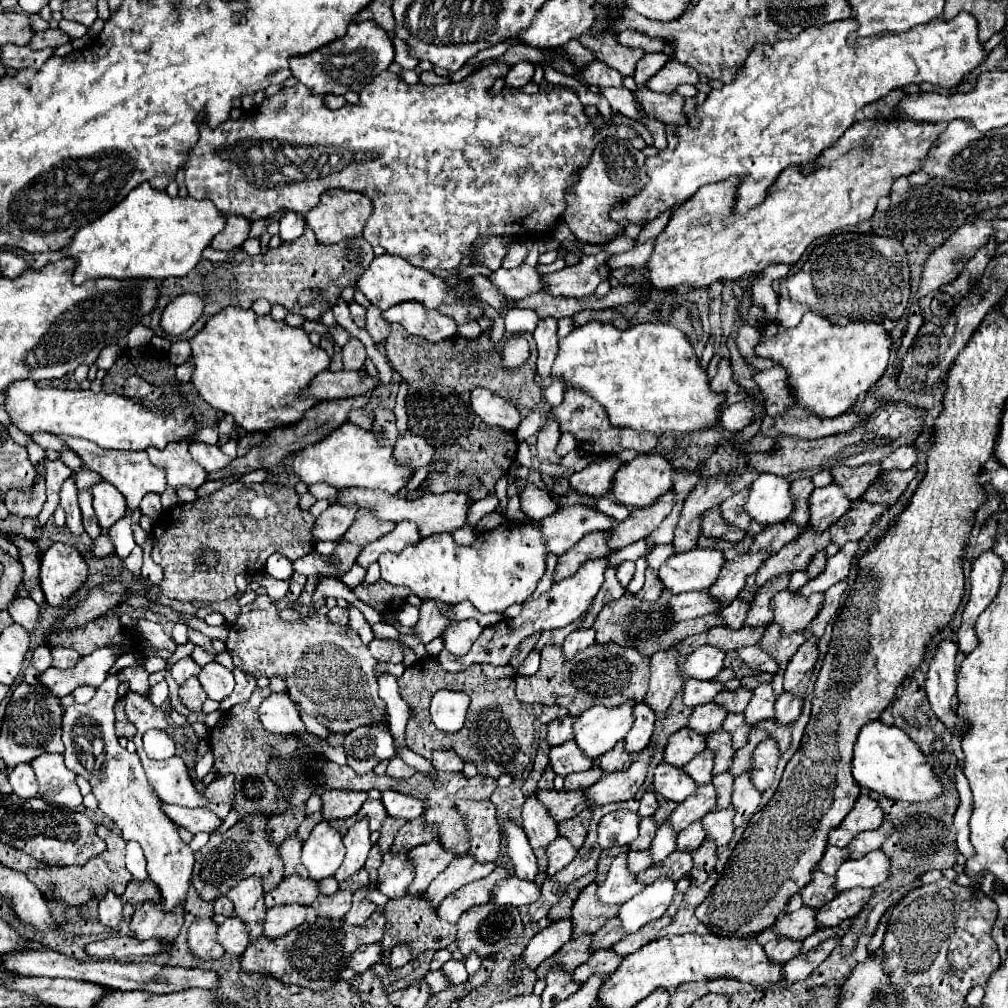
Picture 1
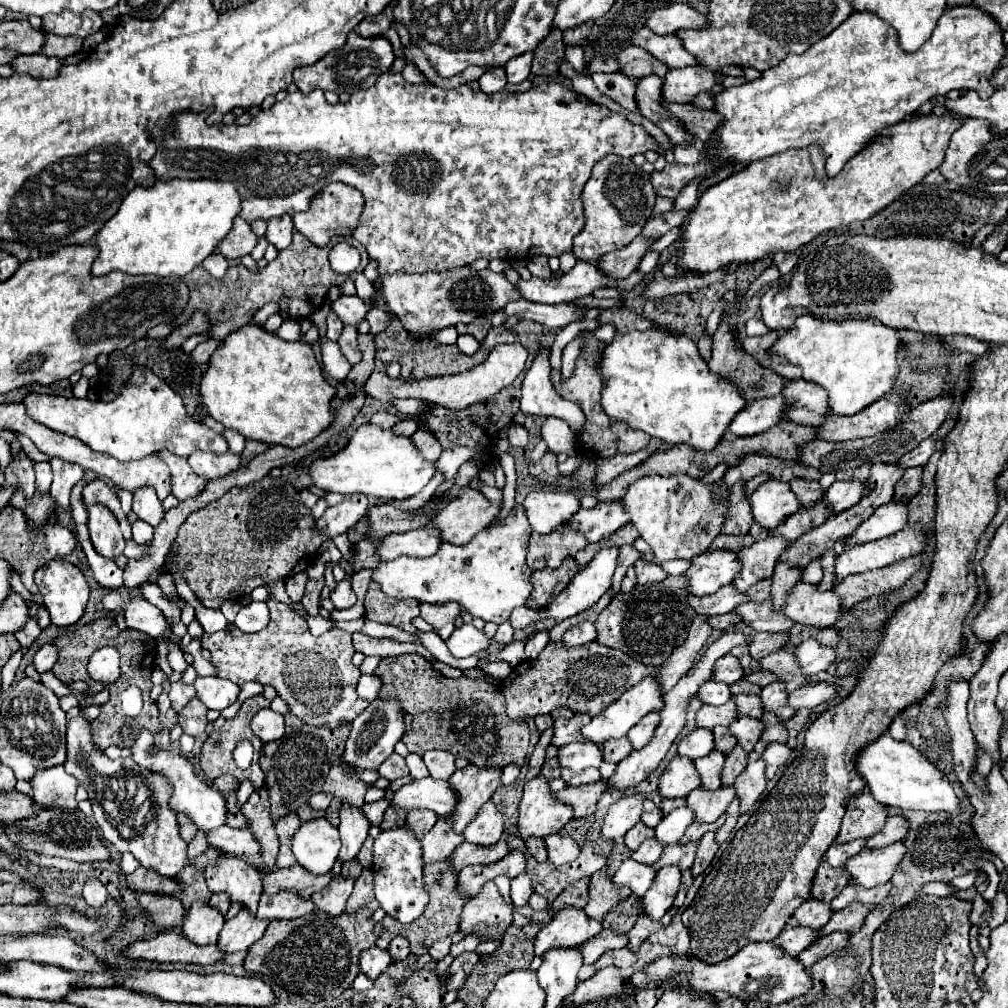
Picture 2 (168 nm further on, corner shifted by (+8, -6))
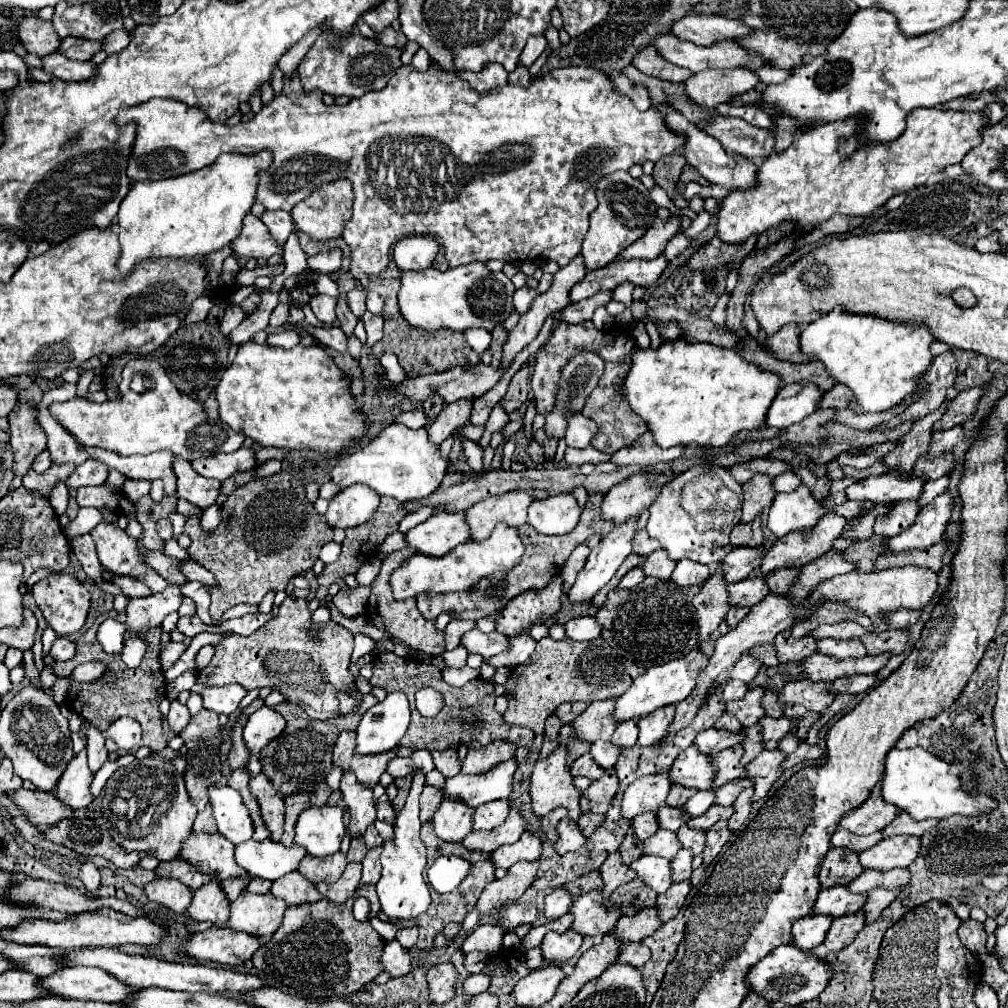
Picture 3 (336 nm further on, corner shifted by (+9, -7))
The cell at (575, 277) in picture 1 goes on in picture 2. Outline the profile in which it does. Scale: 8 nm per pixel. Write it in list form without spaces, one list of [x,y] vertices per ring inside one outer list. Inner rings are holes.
[[[637,236],[629,246],[605,254],[605,258],[601,258],[599,262],[599,268],[613,278],[627,278],[633,270],[637,270],[641,258],[649,252],[649,246],[653,242],[655,238]]]

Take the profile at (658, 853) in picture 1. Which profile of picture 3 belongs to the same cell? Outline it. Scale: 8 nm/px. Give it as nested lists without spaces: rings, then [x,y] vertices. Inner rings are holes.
[[[706,789],[706,791],[698,791],[690,801],[686,801],[686,805],[682,807],[688,815],[688,819],[692,817],[700,817],[702,813],[706,813],[706,809],[714,803],[714,789]]]

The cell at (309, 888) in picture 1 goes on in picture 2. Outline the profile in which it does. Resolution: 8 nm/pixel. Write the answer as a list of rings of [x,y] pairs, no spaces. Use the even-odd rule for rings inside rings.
[[[301,864],[273,870],[263,874],[263,892],[277,894],[277,890],[297,890],[303,898],[311,898],[313,892],[323,890],[331,882],[333,874],[311,874]]]

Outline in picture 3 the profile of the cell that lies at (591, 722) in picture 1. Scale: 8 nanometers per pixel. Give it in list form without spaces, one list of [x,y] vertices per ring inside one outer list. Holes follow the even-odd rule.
[[[694,649],[688,655],[684,655],[682,659],[672,659],[664,665],[650,667],[644,675],[634,679],[632,687],[622,697],[616,699],[616,709],[612,713],[612,719],[616,723],[624,723],[628,719],[642,719],[644,715],[650,715],[652,711],[660,709],[664,705],[674,705],[674,703],[686,699],[692,693],[692,689],[696,685],[698,671],[704,667],[704,663],[708,663],[708,657]]]

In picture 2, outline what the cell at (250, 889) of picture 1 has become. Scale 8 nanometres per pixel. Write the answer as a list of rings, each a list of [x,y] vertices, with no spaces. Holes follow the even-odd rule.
[[[221,854],[217,864],[205,868],[205,882],[211,892],[227,892],[233,902],[241,902],[251,914],[257,912],[257,902],[263,892],[261,872],[253,870],[243,858]]]

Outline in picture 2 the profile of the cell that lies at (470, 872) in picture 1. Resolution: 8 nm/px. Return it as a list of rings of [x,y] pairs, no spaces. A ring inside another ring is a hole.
[[[503,838],[497,844],[493,844],[493,846],[479,846],[479,844],[473,844],[473,842],[463,842],[451,854],[451,860],[453,860],[453,868],[459,872],[461,868],[465,868],[469,864],[491,864],[491,862],[497,862],[497,860],[505,858],[509,852],[511,850],[509,850],[509,846],[507,846],[507,842]]]

